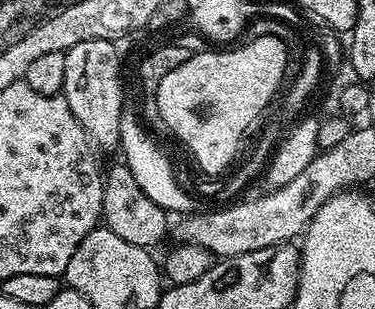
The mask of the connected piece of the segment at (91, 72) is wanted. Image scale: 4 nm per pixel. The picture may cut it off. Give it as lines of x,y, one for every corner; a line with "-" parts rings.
85,40
81,44
73,44
73,48
65,52
65,84
62,96
69,104
69,112
77,116
77,120
85,128
92,143
100,151
115,152
120,149
121,114
125,99
123,99
123,82
119,79
119,54
115,51
115,46
116,43
112,40

